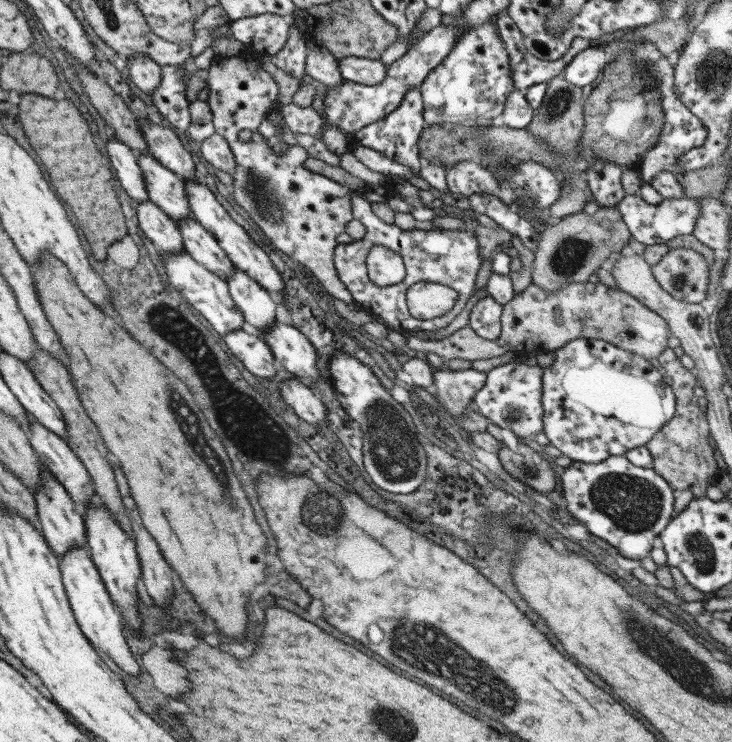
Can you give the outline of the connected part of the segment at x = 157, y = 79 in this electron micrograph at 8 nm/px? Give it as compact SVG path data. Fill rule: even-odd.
M146 54L134 56L128 61L130 80L136 85L140 92L152 96L154 90L162 82L161 66L156 64Z

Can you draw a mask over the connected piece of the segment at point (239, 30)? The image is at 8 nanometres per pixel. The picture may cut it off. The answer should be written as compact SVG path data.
M276 14L240 18L230 23L235 39L249 46L252 54L274 56L282 51L290 36L290 21Z

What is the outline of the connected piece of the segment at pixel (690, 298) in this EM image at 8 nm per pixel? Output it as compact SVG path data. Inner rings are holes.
M672 248L655 265L651 266L656 282L664 291L678 301L692 304L701 303L708 293L709 265L705 258L691 248Z

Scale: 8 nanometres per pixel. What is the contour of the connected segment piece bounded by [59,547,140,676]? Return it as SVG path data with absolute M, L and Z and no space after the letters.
M87 547L70 549L59 560L62 582L69 598L76 622L94 648L106 653L124 672L137 676L140 672L138 661L132 656L127 640L122 635L125 627L120 610L109 595Z

